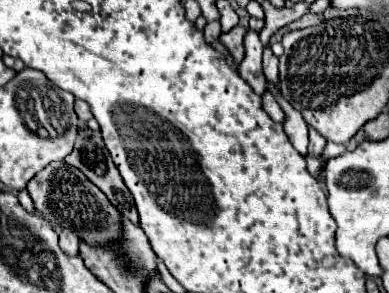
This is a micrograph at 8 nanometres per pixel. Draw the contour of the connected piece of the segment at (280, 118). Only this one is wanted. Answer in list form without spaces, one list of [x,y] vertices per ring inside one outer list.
[[[266,93],[266,95],[262,95],[262,101],[264,101],[264,111],[274,119],[274,121],[278,121],[278,123],[284,123],[284,119],[286,119],[286,113],[282,111],[282,107],[276,103],[276,99],[272,97],[272,93]]]

